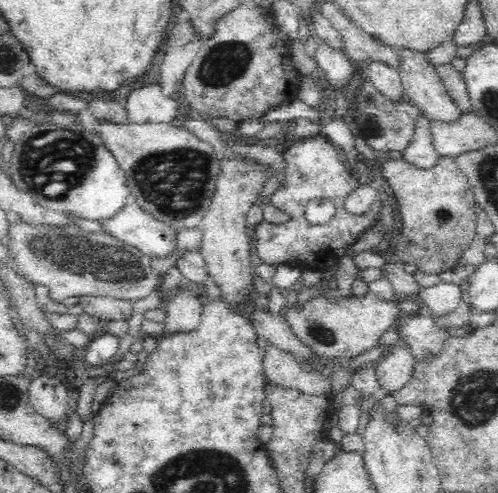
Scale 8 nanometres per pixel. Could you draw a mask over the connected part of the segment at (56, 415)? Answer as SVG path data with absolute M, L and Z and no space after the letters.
M36 373L28 388L28 403L50 423L60 426L68 416L68 391L55 376Z

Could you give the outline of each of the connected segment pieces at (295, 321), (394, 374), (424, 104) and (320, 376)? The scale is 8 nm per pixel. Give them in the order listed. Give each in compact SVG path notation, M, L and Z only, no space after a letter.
M370 291L366 296L350 295L338 302L320 294L302 306L293 303L285 310L285 321L300 342L329 362L348 360L370 350L379 344L380 336L386 330L397 327L403 317L397 300L384 301Z
M400 340L377 363L376 376L380 388L386 388L390 394L400 390L412 378L416 365L412 349Z
M398 49L400 83L403 86L403 99L411 105L418 107L420 112L430 121L440 120L444 122L456 120L463 112L448 94L447 88L442 84L436 67L426 57L426 53Z
M267 342L263 356L263 371L266 378L280 388L296 389L309 395L329 394L325 370L314 367L306 372L294 353L288 353Z

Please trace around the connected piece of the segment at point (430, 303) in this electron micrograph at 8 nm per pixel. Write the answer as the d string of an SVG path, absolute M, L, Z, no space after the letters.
M441 282L437 286L424 288L416 300L434 317L448 316L454 312L462 300L462 290L456 283Z

